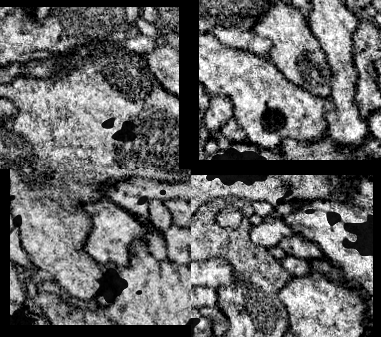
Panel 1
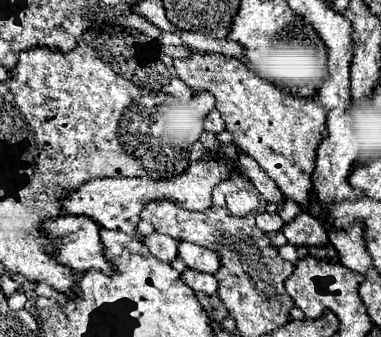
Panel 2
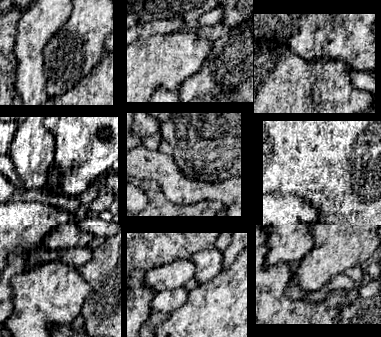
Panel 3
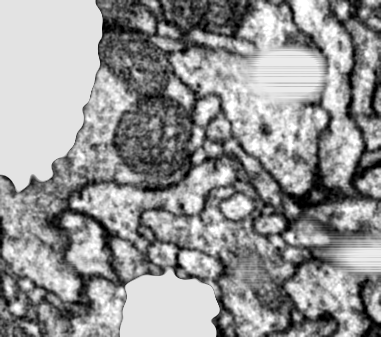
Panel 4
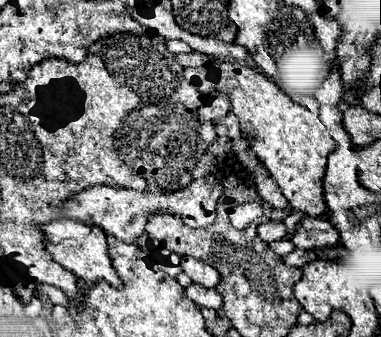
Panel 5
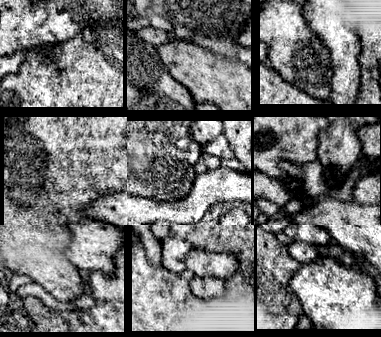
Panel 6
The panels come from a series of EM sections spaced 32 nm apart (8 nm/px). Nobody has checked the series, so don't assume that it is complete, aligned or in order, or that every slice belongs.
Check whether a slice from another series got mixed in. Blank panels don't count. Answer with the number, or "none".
none

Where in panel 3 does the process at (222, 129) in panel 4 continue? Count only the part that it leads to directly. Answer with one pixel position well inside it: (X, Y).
(143, 125)

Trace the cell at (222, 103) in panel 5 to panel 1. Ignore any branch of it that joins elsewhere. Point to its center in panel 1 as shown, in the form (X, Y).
(220, 110)

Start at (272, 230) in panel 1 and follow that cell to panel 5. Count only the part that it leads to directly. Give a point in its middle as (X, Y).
(271, 231)

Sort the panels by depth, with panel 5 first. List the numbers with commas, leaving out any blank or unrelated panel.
5, 2, 4, 3, 6, 1

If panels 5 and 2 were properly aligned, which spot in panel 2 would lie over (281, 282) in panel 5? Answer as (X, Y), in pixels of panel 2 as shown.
(275, 273)

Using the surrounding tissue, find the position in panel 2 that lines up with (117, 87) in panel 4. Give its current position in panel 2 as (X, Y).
(122, 85)

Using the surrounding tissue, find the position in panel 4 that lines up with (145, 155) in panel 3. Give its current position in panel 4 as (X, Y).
(220, 164)

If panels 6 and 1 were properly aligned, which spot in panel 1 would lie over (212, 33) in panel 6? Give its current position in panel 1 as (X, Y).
(225, 22)

